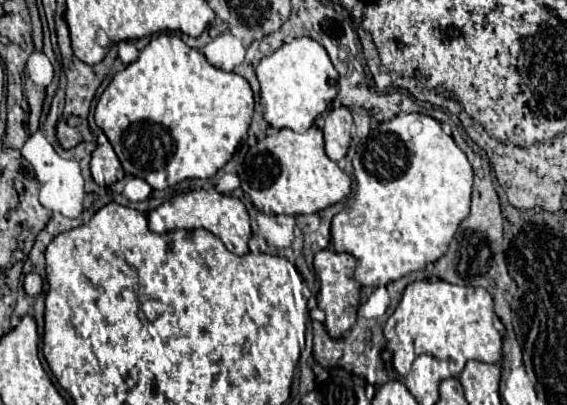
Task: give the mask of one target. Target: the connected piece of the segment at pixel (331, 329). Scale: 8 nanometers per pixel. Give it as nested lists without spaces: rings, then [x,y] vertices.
[[[323,249],[315,255],[315,273],[319,277],[321,283],[321,291],[319,291],[319,309],[325,311],[325,327],[327,333],[333,339],[343,337],[345,331],[349,331],[357,319],[357,309],[359,309],[359,285],[353,279],[353,271],[355,271],[355,257],[347,255],[347,253],[335,253],[331,249]]]

